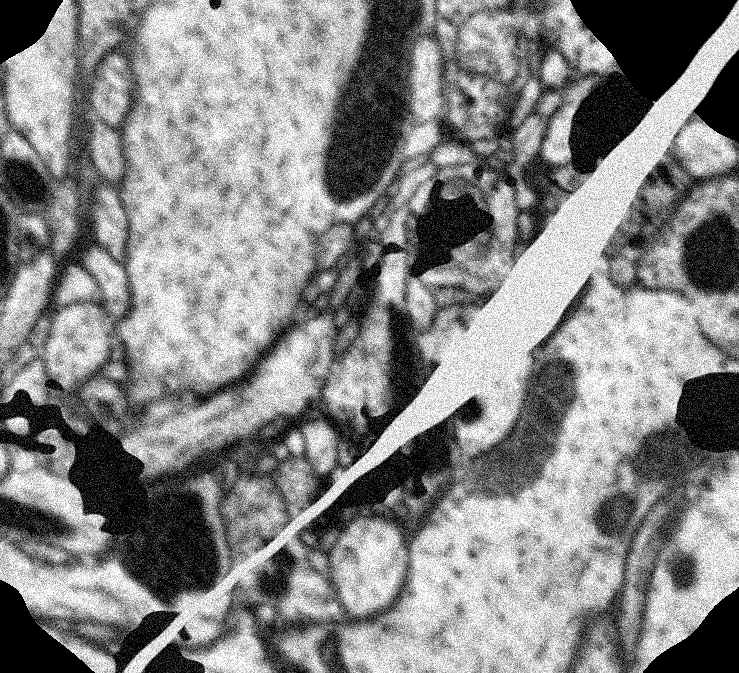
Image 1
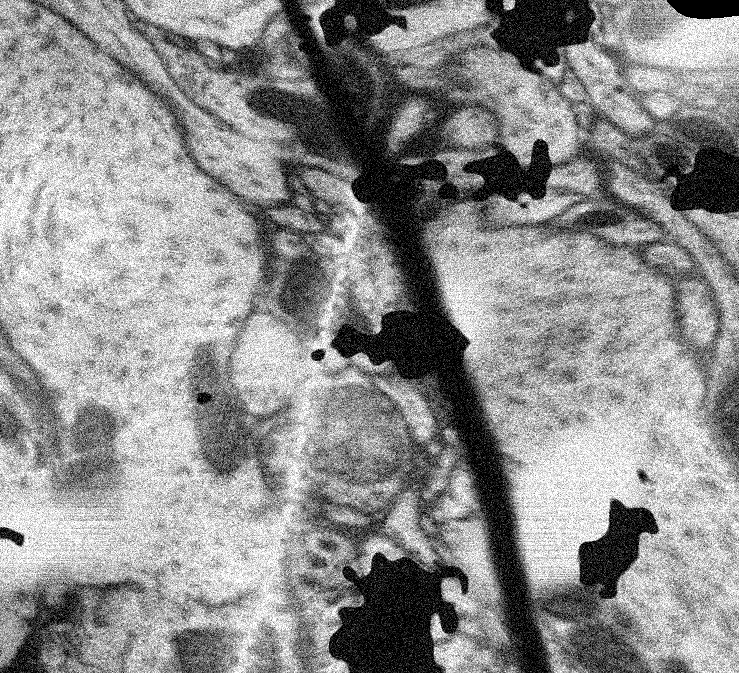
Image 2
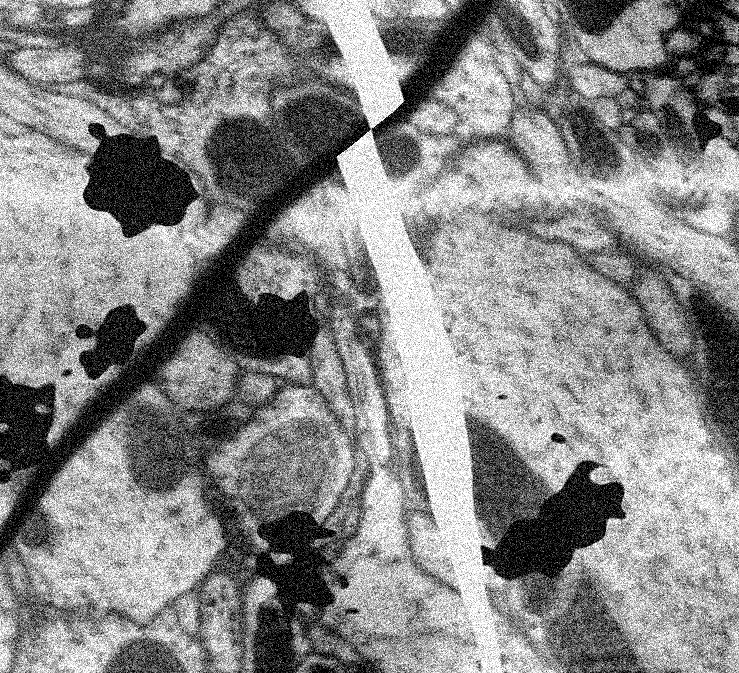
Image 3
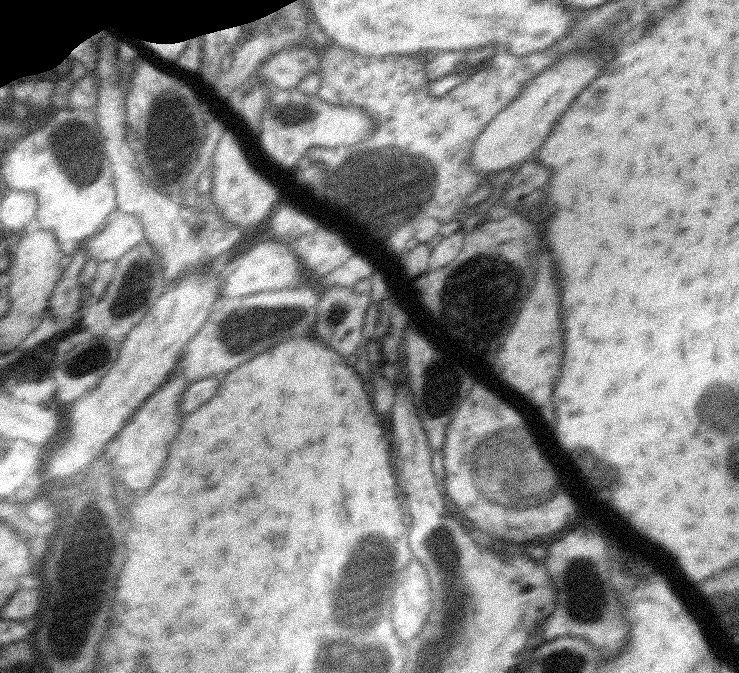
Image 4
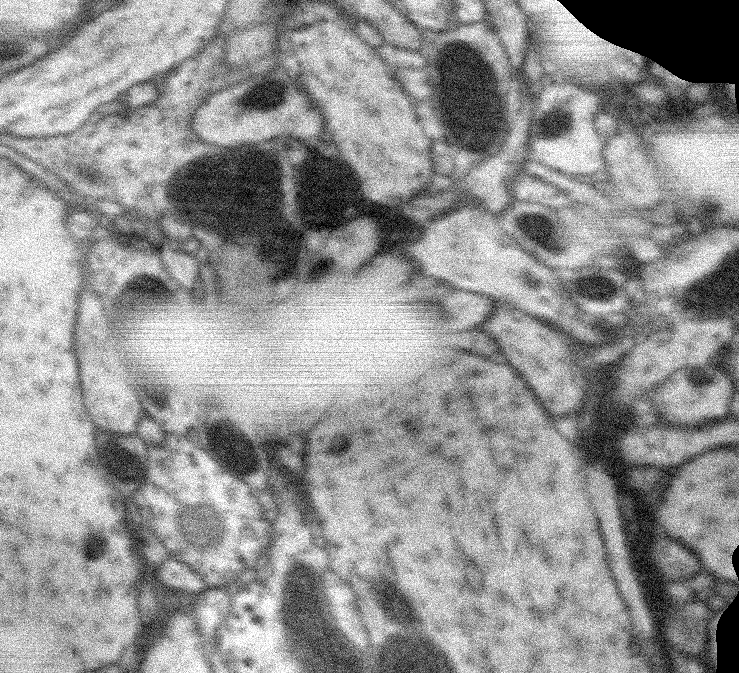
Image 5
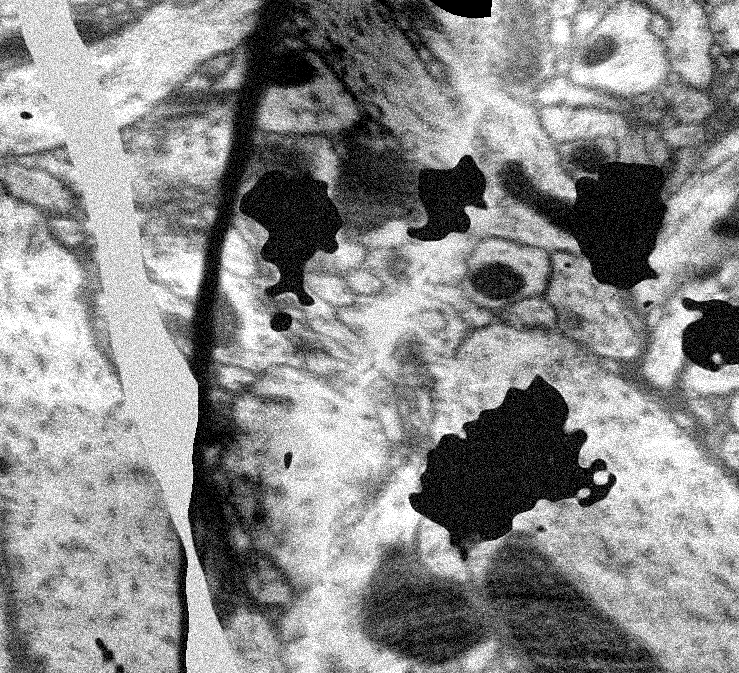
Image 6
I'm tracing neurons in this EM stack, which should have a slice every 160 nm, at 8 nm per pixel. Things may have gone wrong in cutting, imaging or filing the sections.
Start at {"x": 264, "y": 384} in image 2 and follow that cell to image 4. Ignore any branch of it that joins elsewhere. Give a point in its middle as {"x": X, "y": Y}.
{"x": 524, "y": 380}

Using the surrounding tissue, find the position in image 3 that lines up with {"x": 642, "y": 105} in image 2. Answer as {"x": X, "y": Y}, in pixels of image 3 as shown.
{"x": 587, "y": 103}

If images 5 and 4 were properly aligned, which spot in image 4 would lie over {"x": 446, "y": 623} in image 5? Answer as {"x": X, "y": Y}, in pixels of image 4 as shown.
{"x": 317, "y": 601}

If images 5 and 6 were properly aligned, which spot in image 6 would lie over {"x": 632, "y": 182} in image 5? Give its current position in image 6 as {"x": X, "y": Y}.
{"x": 695, "y": 85}

